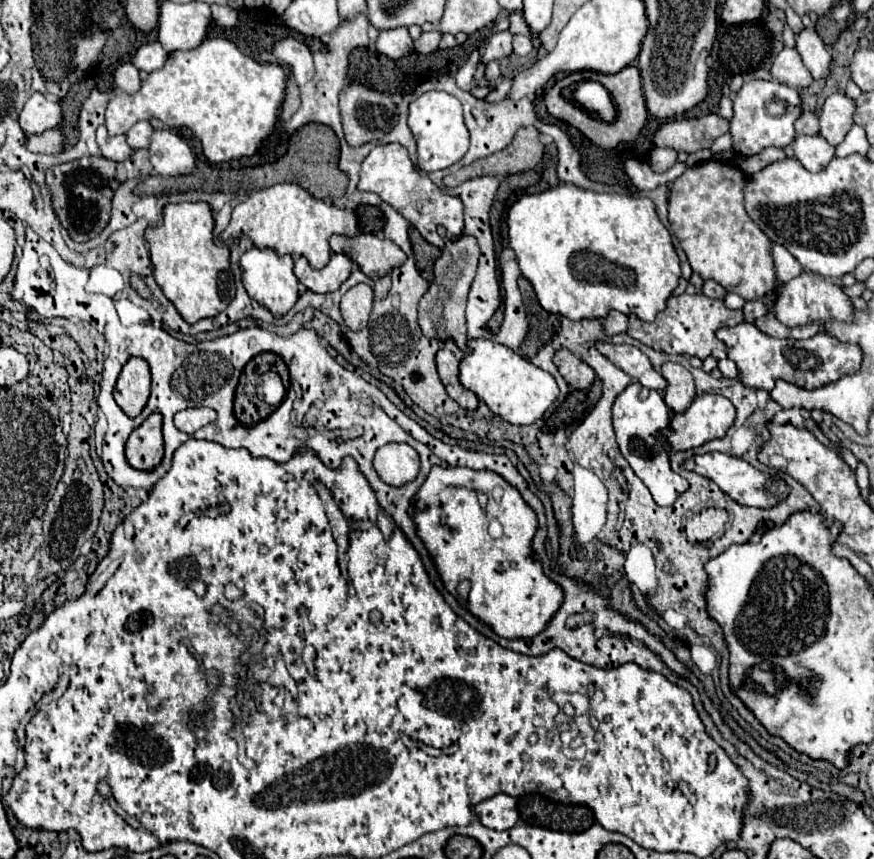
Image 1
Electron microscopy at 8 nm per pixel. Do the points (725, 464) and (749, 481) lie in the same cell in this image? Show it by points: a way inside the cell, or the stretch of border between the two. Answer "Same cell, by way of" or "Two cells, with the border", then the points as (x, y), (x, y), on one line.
Same cell, by way of (735, 480)

